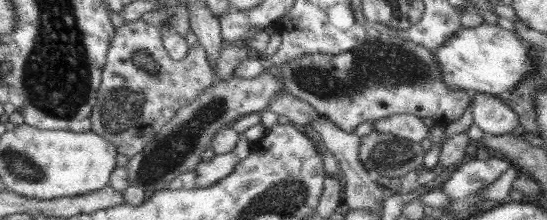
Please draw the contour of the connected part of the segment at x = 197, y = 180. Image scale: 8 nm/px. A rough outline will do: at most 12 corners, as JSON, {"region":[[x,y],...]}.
{"region":[[242,137],[169,183],[173,190],[207,188],[233,175],[254,146]]}

